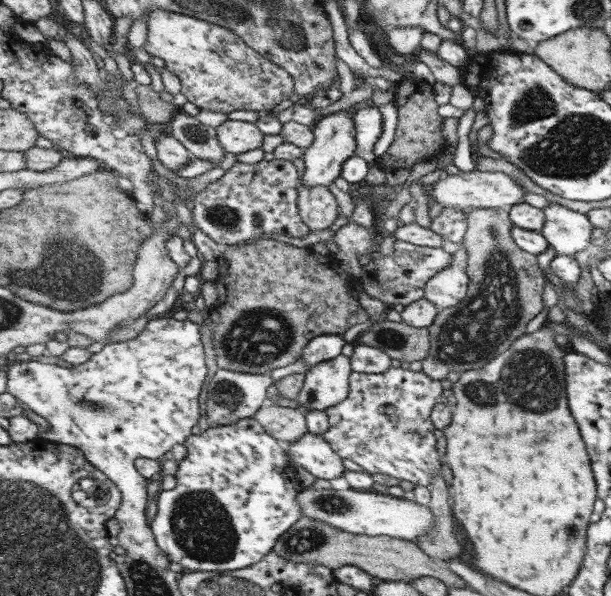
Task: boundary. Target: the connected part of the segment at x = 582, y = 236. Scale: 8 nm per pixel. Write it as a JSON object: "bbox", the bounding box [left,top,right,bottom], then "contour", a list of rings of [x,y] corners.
{"bbox":[540,203,591,256],"contour":[[[550,203],[543,207],[545,219],[540,235],[556,254],[574,256],[588,247],[591,225],[586,215]]]}

